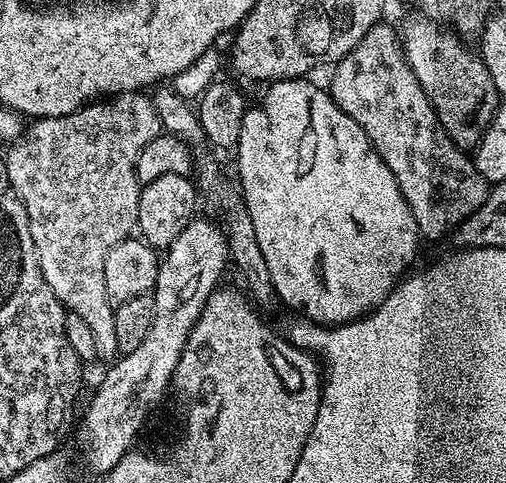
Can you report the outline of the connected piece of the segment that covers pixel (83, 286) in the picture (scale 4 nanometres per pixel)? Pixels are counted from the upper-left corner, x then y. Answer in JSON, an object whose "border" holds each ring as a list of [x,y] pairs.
{"border":[[[144,92],[118,93],[108,99],[97,99],[82,105],[74,113],[34,120],[21,136],[31,143],[31,171],[25,179],[25,197],[21,202],[27,211],[31,239],[43,271],[43,279],[55,291],[66,310],[79,315],[91,327],[98,358],[118,356],[115,343],[115,308],[109,300],[103,279],[103,259],[107,251],[134,232],[141,184],[135,175],[139,151],[163,130],[153,100]]]}

